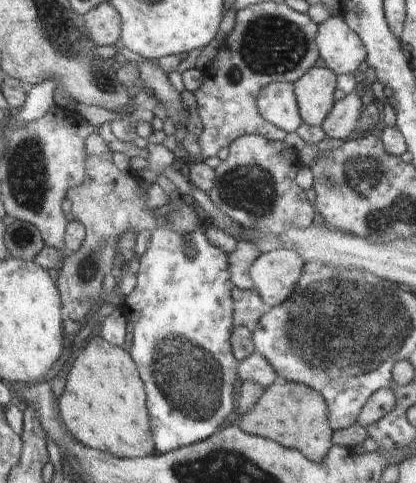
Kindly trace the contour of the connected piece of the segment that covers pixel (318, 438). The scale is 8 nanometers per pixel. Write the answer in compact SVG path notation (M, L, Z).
M277 379L277 382L265 388L265 393L247 413L241 414L241 419L236 424L247 433L299 450L299 453L313 462L325 460L331 449L333 426L326 398L318 390L299 382Z

